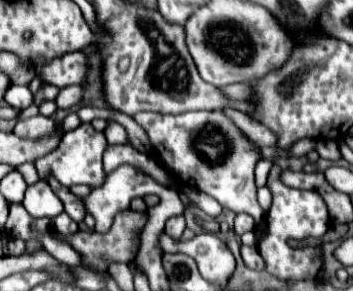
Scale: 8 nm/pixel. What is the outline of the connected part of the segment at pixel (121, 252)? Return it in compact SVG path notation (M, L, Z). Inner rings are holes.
M125 210L117 214L111 230L107 234L97 234L97 232L77 232L71 236L59 236L65 238L75 250L81 252L83 260L91 264L93 268L107 270L107 262L117 260L117 262L131 262L137 248L139 236L143 226L145 226L147 214L139 214L133 210Z

